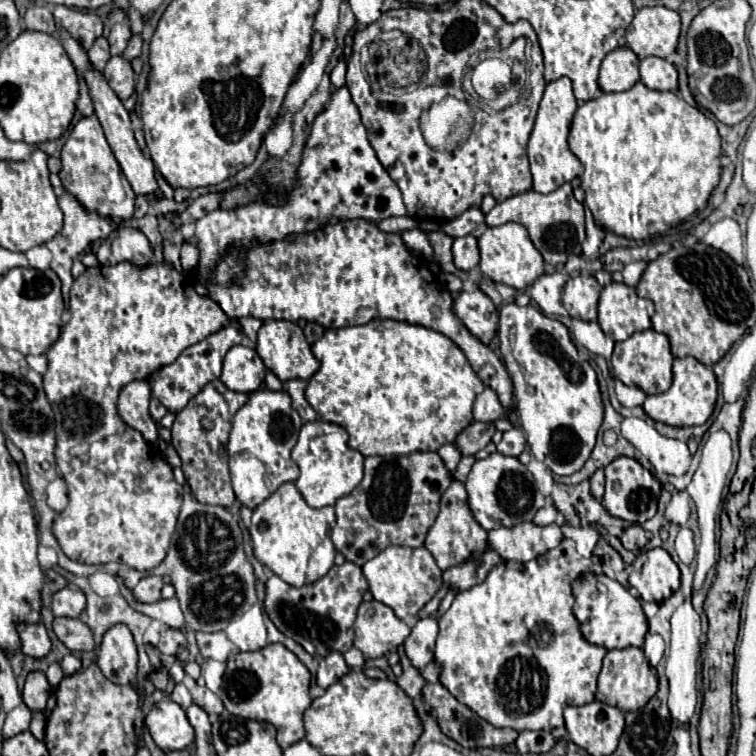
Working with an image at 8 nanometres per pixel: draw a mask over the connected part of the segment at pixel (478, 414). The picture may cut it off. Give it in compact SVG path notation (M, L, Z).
M486 387L474 401L474 421L496 421L504 415L504 407L500 405L496 393Z

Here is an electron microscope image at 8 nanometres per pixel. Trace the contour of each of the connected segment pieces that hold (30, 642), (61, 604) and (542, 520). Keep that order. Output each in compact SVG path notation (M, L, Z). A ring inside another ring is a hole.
M18 623L20 627L20 651L32 657L44 657L50 651L50 639L44 623Z
M64 587L52 597L52 613L56 617L80 617L86 609L86 597L76 587Z
M542 507L538 513L536 513L536 525L550 525L550 523L554 523L554 519L556 519L556 515L558 515L558 511L556 511L556 507Z

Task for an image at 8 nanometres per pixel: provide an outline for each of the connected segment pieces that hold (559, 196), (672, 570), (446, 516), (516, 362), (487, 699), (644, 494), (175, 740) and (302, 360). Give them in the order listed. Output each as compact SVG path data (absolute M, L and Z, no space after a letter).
M564 183L552 193L536 193L536 191L526 191L522 195L508 197L506 201L498 203L488 215L486 215L486 227L496 227L506 221L520 223L528 229L530 239L534 247L542 253L544 261L550 265L566 263L568 255L578 253L580 245L584 241L584 207L578 203L572 195L570 183Z
M656 547L656 549L650 549L650 551L636 557L636 561L632 565L632 573L628 577L628 583L638 591L642 601L662 603L664 599L668 599L680 587L680 569L672 561L672 557L668 555L666 549Z
M454 479L452 485L442 495L440 513L436 517L436 523L428 531L428 537L426 537L426 543L424 543L424 547L434 555L438 567L444 569L444 571L450 569L450 567L456 567L456 565L464 563L472 553L484 551L484 547L486 547L486 535L488 533L474 521L474 517L472 517L466 501L468 501L468 495L466 495L464 485Z
M504 305L500 309L498 337L504 365L514 381L520 425L532 455L556 475L580 471L594 449L604 417L596 371L588 361L584 361L584 367L580 365L568 329L532 305Z
M562 539L562 543L544 553L544 557L538 557L536 561L528 561L528 563L520 563L520 561L504 561L500 565L496 565L496 569L492 569L492 573L488 573L486 581L476 585L476 587L470 587L466 591L460 591L456 595L456 599L452 601L450 609L440 617L440 633L438 633L438 639L436 639L436 653L434 653L434 659L442 665L442 673L440 673L440 683L460 701L464 703L466 707L470 707L476 715L480 715L484 721L492 723L494 727L510 727L510 729L516 729L516 731L552 731L556 727L564 727L564 719L562 719L562 711L564 707L568 705L586 705L586 703L592 703L594 701L594 693L596 693L596 679L598 679L598 673L602 669L602 659L604 659L604 653L606 649L604 647L596 647L588 641L584 641L578 625L576 625L576 619L572 617L572 581L582 575L582 573L588 573L588 565L598 565L600 559L598 557L590 557L590 559L584 559L576 553L574 549L574 541L570 539Z
M620 457L618 461L610 463L610 467L606 467L606 491L602 497L602 505L612 517L642 525L644 521L656 515L660 491L662 491L662 485L648 469L644 469L636 459Z
M162 699L158 703L154 703L154 707L150 709L148 717L146 717L146 727L154 739L154 743L162 749L162 751L174 751L174 749L186 749L192 741L194 741L194 729L188 723L186 711L174 703L172 699Z
M272 319L272 321L264 321L264 325L258 331L258 341L256 341L256 351L262 357L264 365L268 371L276 373L276 377L280 377L280 381L288 381L288 379L310 379L316 369L320 367L320 363L316 361L302 329L292 323L292 321L284 321L284 319Z

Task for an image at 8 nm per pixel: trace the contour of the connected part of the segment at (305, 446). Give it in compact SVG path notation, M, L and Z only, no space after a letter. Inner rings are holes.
M322 419L302 425L300 437L292 449L292 459L300 467L296 487L302 493L304 501L316 509L334 505L340 497L356 489L356 485L362 481L364 455L356 453L354 449L348 449L348 433L340 425Z

